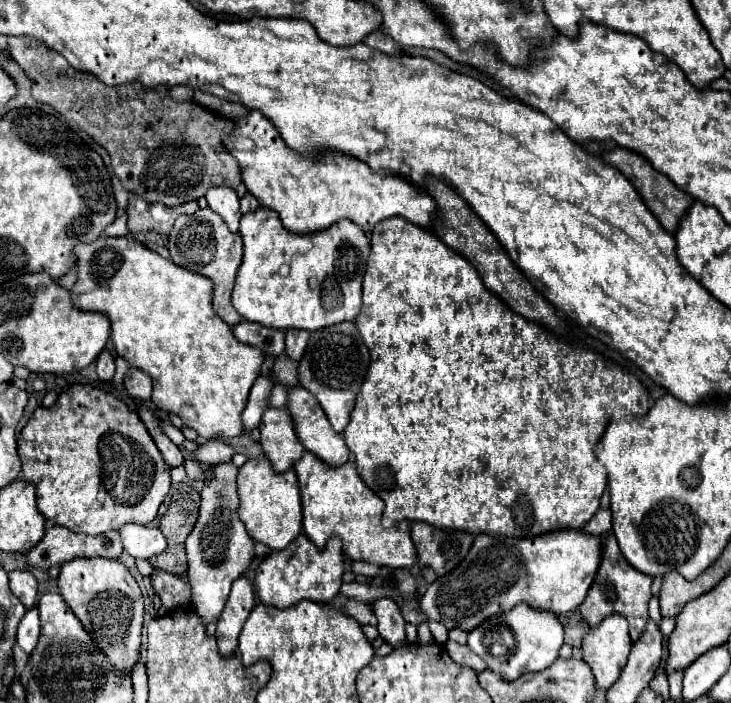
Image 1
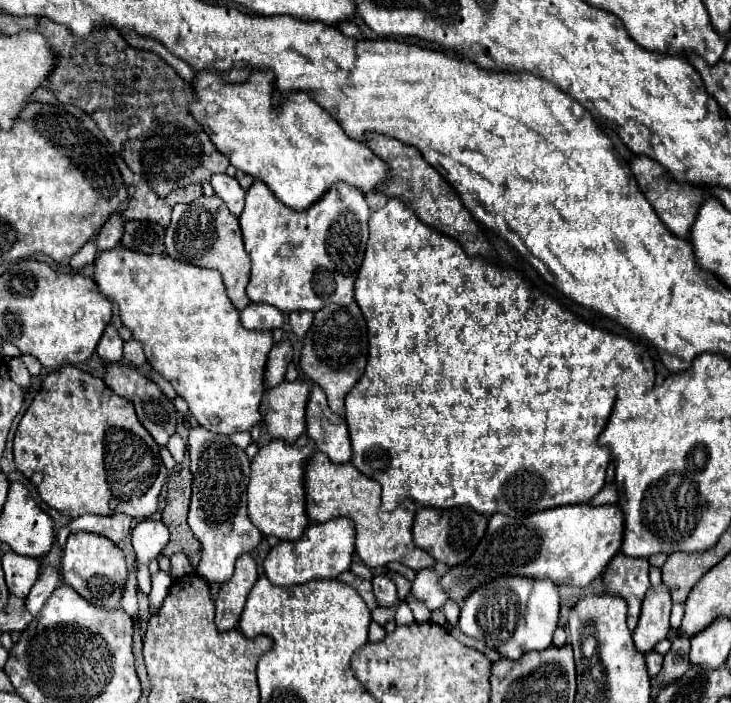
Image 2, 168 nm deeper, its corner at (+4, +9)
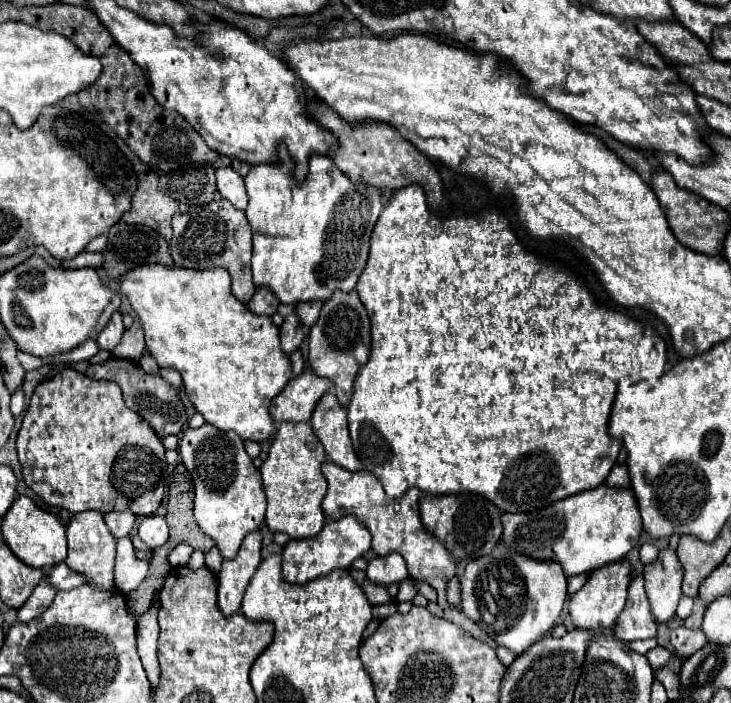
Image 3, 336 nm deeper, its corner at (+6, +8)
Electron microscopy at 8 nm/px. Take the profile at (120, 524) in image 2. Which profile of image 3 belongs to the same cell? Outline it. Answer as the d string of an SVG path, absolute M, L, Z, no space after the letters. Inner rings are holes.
M110 511L110 513L104 515L104 523L108 525L110 533L112 533L116 539L118 539L118 537L128 537L130 529L134 527L134 521L136 521L136 517L134 517L134 513L130 513L130 511L120 511L120 513Z

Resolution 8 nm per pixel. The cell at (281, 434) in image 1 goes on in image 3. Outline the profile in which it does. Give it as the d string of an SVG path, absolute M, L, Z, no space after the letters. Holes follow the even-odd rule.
M304 371L290 379L280 395L272 399L270 415L274 423L302 423L308 421L318 399L330 389L330 381L312 371Z

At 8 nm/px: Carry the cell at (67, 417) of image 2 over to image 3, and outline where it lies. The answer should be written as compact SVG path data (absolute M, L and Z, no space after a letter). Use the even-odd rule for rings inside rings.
M62 369L42 381L30 399L16 447L24 483L48 505L66 509L72 515L82 511L130 511L134 515L154 515L162 503L166 449L150 425L126 407L120 387L112 381L96 381L74 369Z

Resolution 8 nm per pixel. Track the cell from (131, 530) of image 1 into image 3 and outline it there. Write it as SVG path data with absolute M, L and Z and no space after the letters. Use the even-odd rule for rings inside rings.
M158 515L144 517L138 525L138 537L152 549L162 547L168 541L168 525L164 517L158 517Z

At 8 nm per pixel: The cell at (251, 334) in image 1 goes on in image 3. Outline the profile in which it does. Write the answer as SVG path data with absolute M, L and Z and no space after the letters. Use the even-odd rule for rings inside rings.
M258 289L254 293L254 297L248 301L248 309L254 315L268 315L268 317L272 317L276 313L278 305L280 305L280 301L268 289Z

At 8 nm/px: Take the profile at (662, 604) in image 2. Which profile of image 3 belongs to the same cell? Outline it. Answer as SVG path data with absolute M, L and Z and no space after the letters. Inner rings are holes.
M670 549L660 551L656 563L644 567L644 579L654 621L656 625L664 625L674 617L682 595L682 567L676 553Z

